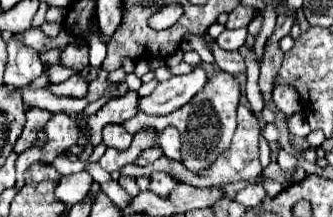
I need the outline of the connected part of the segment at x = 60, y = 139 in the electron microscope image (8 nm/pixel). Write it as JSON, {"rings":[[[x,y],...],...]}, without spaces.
{"rings":[[[54,113],[52,119],[44,125],[44,131],[48,135],[48,143],[42,149],[28,149],[20,153],[16,161],[16,171],[18,171],[18,181],[22,179],[24,169],[28,169],[34,161],[54,161],[56,155],[62,151],[78,145],[78,139],[84,137],[80,127],[76,125],[74,119],[70,119],[66,113]]]}

